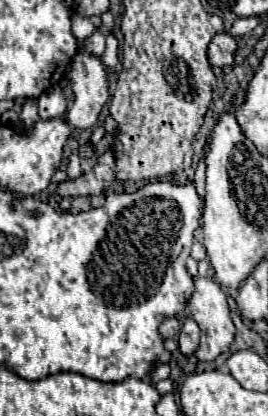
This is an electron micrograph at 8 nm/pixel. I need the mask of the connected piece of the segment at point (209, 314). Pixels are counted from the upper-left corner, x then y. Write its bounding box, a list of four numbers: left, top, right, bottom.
[188,276,236,362]

